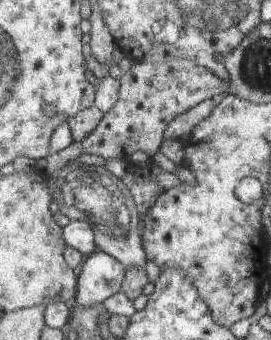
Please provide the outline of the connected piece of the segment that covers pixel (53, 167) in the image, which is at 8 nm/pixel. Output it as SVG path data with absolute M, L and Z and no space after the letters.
M169 59L163 62L136 62L121 78L119 100L99 123L99 127L84 141L68 142L66 148L55 155L39 161L37 168L53 178L79 155L86 153L106 159L129 159L135 151L141 151L150 158L157 155L169 123L220 93L228 93L230 80L221 80L205 65L193 59Z

